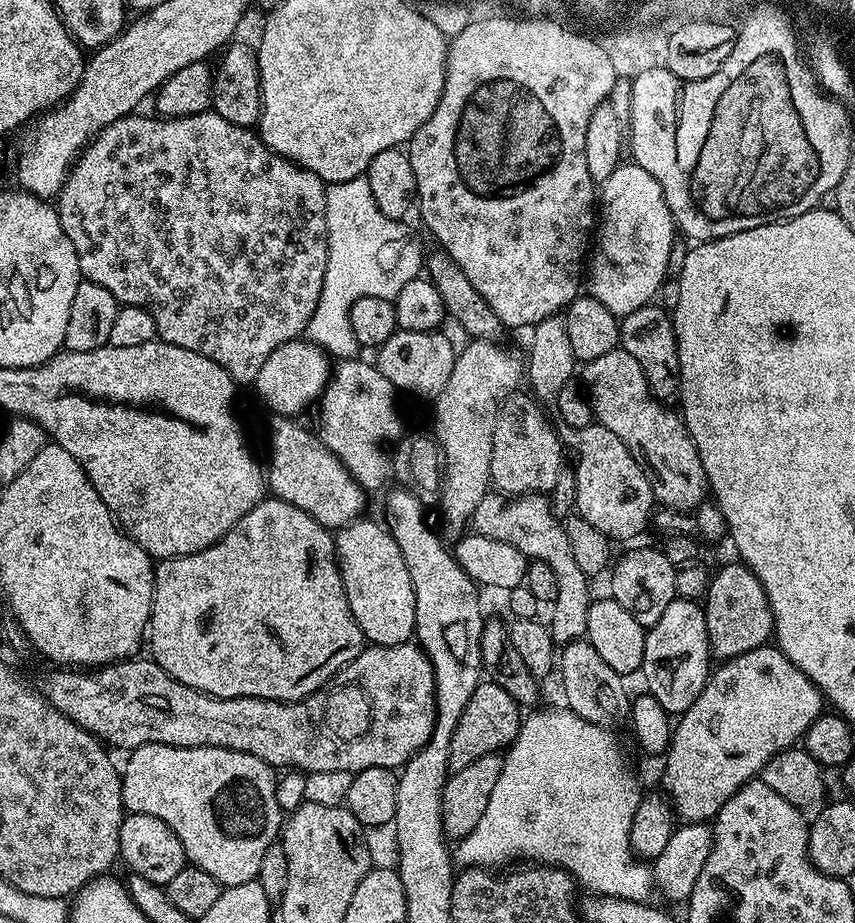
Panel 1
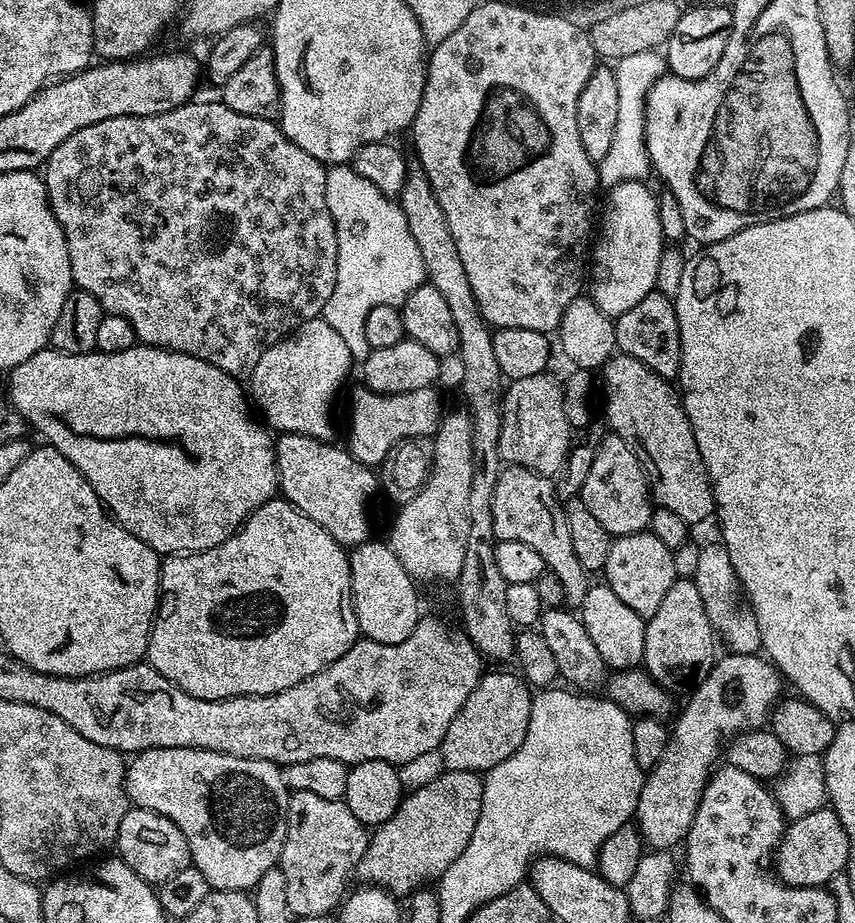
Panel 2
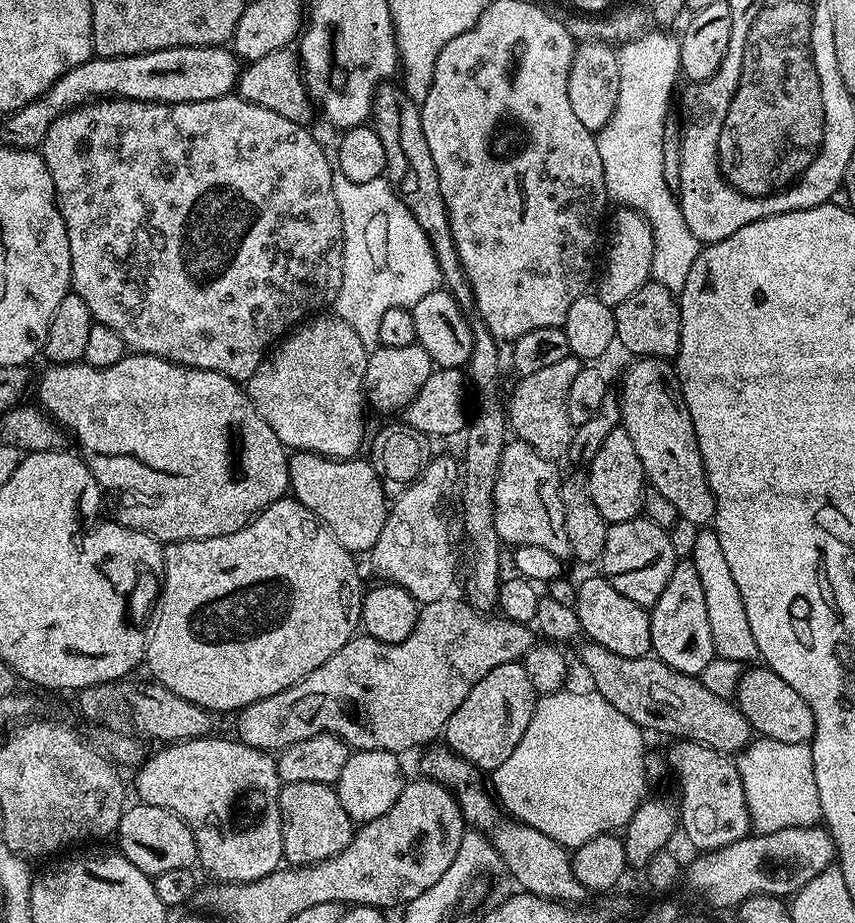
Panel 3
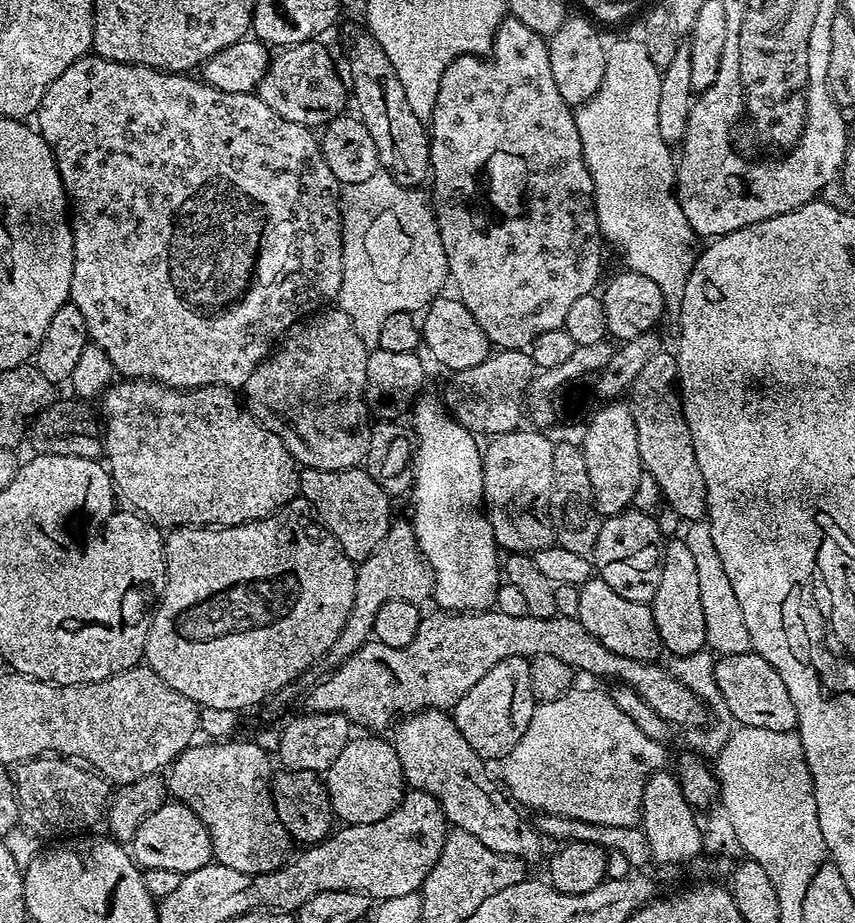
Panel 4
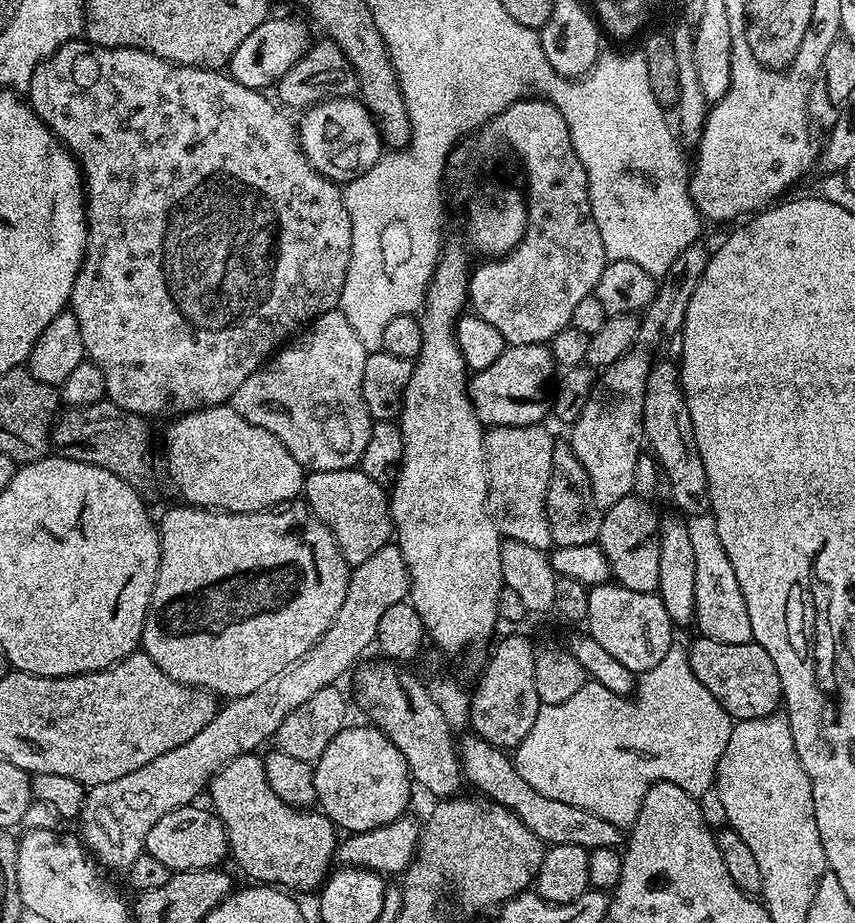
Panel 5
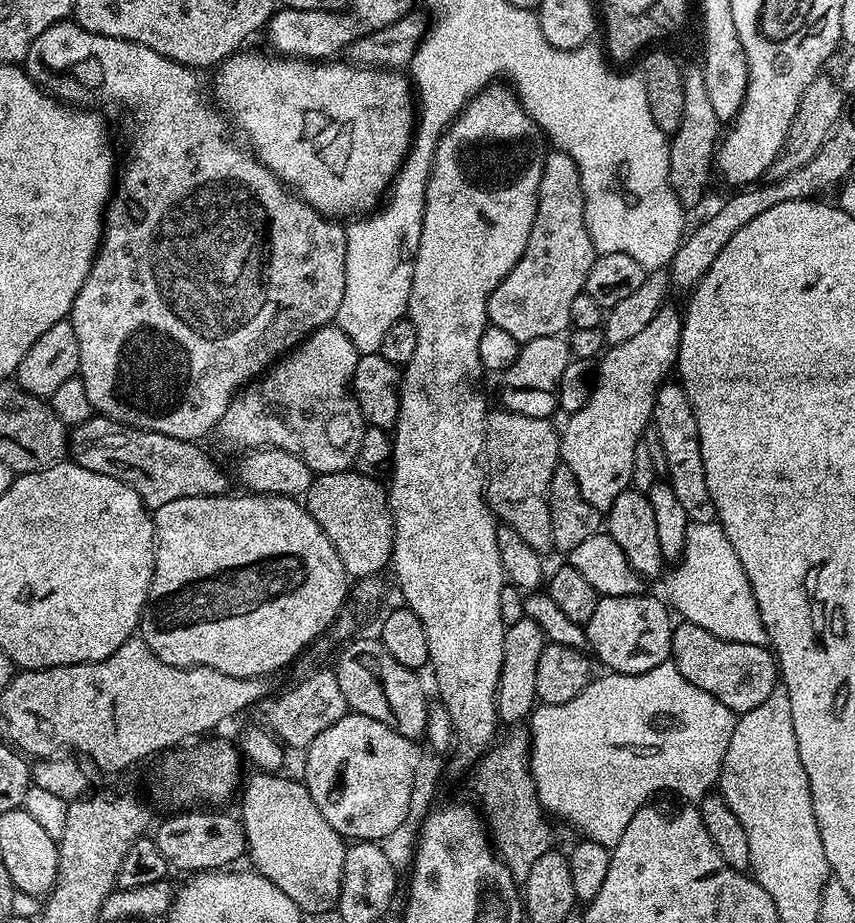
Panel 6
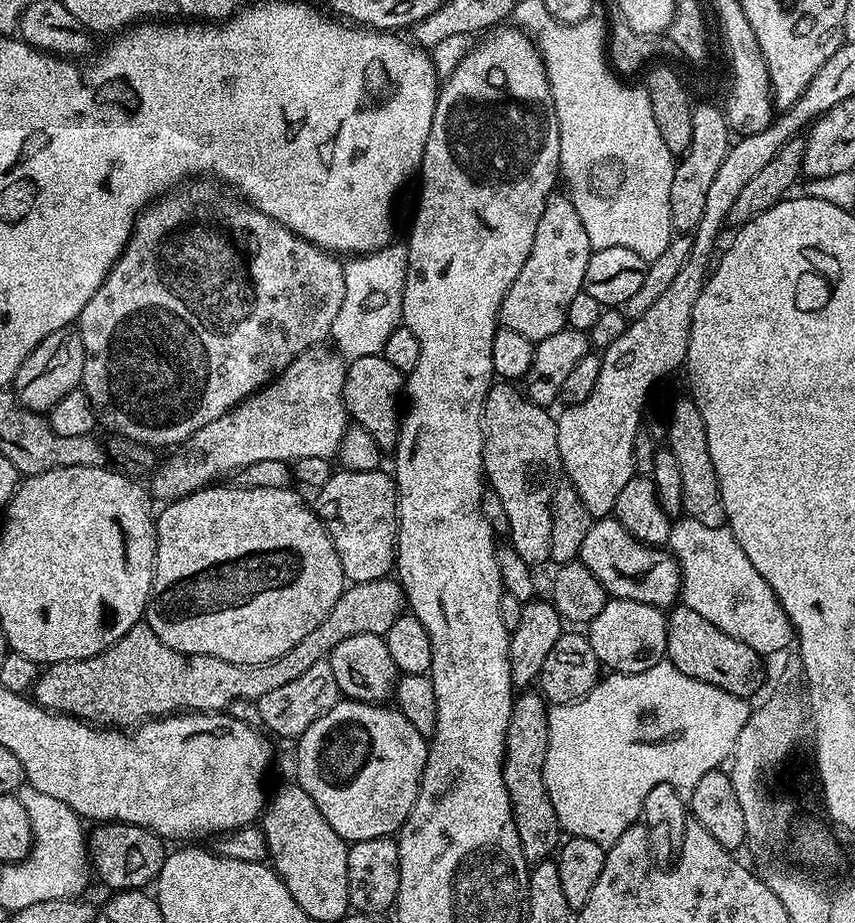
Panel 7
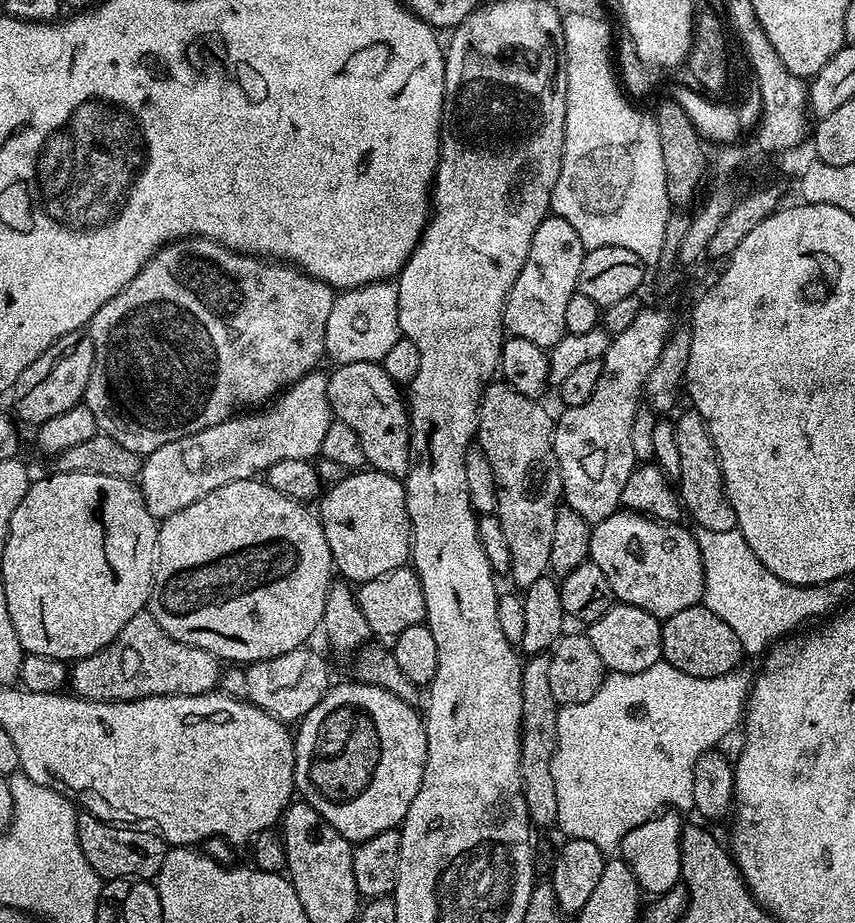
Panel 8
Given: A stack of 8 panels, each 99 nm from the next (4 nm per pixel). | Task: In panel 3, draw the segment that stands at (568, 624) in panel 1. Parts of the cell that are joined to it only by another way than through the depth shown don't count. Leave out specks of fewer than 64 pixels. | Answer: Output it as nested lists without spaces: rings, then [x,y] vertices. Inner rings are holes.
[[[518,439],[505,443],[502,458],[498,466],[498,482],[494,486],[494,526],[498,530],[501,541],[505,545],[542,546],[542,550],[550,550],[550,554],[561,558],[572,556],[572,551],[566,538],[564,525],[564,507],[560,501],[560,482],[562,472],[556,469],[557,465],[546,459],[538,450]]]

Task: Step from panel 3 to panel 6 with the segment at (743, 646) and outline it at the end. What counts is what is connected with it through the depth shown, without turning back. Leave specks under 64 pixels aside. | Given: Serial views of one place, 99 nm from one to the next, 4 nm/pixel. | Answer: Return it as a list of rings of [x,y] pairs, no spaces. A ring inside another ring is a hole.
[[[719,522],[689,523],[684,550],[680,553],[676,566],[672,572],[670,604],[681,621],[702,626],[702,630],[710,630],[714,638],[722,638],[726,642],[763,645],[769,643],[768,631],[762,622],[762,614],[758,610],[758,602],[750,586],[750,578],[746,578],[746,570],[742,570],[742,562],[738,562],[738,554],[734,554],[734,546],[730,546],[730,538],[726,538]]]

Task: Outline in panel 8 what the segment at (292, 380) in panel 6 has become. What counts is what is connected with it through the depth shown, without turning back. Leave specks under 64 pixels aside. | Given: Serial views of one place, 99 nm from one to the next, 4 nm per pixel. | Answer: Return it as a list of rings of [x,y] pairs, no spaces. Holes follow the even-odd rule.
[[[313,370],[295,380],[263,410],[231,416],[229,420],[218,422],[206,430],[198,430],[198,434],[186,434],[186,438],[174,438],[174,442],[158,446],[158,450],[143,457],[140,465],[138,487],[144,496],[146,510],[150,510],[157,521],[163,522],[170,514],[186,510],[190,502],[206,498],[206,494],[210,494],[210,490],[218,490],[218,486],[226,486],[235,480],[250,480],[267,473],[268,467],[282,458],[311,461],[319,457],[322,438],[326,436],[326,430],[330,430],[334,419],[332,407],[326,398],[327,385],[327,375],[323,371]]]

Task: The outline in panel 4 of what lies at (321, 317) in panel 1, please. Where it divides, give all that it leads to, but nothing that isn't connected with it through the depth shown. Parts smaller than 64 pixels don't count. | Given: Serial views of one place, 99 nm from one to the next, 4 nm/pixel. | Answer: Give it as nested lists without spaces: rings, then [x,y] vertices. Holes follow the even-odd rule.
[[[377,170],[373,176],[366,178],[366,182],[349,184],[343,189],[340,198],[340,217],[344,227],[344,245],[342,246],[342,286],[340,287],[338,306],[350,318],[350,322],[354,322],[354,330],[358,330],[358,338],[362,338],[362,342],[369,350],[380,347],[378,334],[382,334],[382,326],[386,323],[386,318],[391,318],[393,314],[402,314],[403,312],[416,314],[427,309],[428,305],[445,291],[444,283],[446,285],[449,283],[446,250],[442,250],[442,234],[438,234],[436,213],[429,197],[425,193],[423,196],[422,193],[423,191],[420,188],[407,188],[399,184],[392,173],[383,170]]]

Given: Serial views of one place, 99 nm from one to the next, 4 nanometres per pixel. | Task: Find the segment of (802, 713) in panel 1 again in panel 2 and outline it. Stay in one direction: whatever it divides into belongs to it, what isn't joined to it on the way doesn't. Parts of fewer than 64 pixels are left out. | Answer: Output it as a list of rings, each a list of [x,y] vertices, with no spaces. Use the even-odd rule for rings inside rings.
[[[728,652],[713,663],[711,670],[691,689],[692,697],[671,725],[662,758],[645,775],[644,785],[638,794],[638,806],[634,823],[641,840],[652,840],[657,849],[672,850],[683,845],[694,822],[698,802],[704,787],[722,756],[720,739],[724,732],[739,734],[760,730],[769,723],[772,709],[781,699],[782,677],[771,660],[757,654]],[[648,816],[656,816],[648,824]]]

